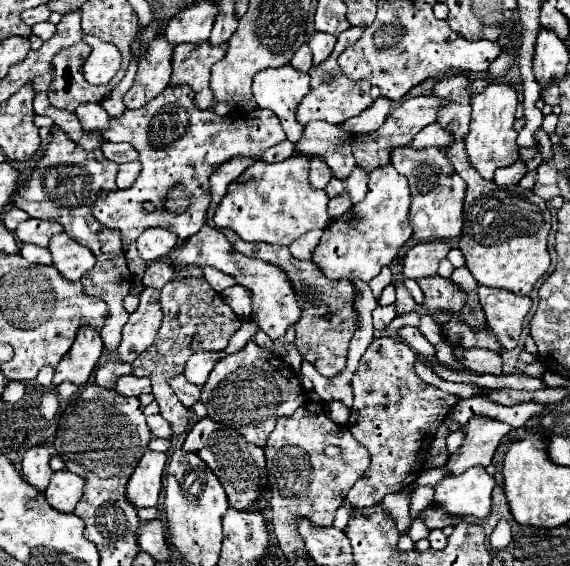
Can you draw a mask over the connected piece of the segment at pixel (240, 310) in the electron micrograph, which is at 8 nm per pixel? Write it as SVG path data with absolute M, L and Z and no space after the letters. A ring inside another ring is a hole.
M231 286L225 292L221 292L221 298L225 304L229 304L229 308L233 308L233 312L239 318L249 318L249 314L251 314L249 290L245 290L241 286Z

